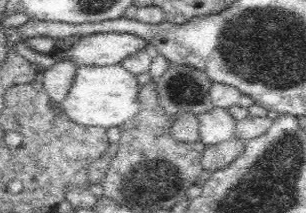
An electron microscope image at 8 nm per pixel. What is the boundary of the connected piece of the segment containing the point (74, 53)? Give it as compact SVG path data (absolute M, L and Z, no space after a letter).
M111 32L86 35L63 43L64 49L55 53L61 60L81 66L117 66L137 52L147 52L151 59L158 56L157 49L133 34Z

